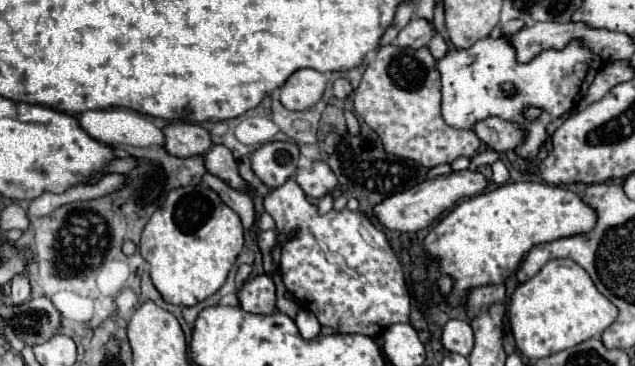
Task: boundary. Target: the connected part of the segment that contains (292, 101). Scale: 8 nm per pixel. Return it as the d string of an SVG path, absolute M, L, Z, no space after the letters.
M297 69L279 89L279 101L291 111L313 107L325 91L325 75L315 69Z

